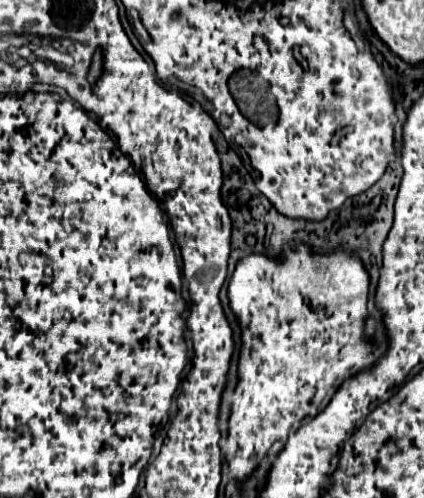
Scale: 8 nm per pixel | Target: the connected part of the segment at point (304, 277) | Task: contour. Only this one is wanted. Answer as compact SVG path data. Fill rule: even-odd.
M297 246L287 248L277 260L263 254L249 254L237 264L229 280L229 302L241 324L243 348L225 452L231 478L237 482L248 478L275 442L287 440L291 432L315 418L323 406L329 404L339 384L363 368L363 362L371 352L371 346L363 338L367 296L369 275L358 256L343 248L335 254L319 256L307 250L307 246Z

